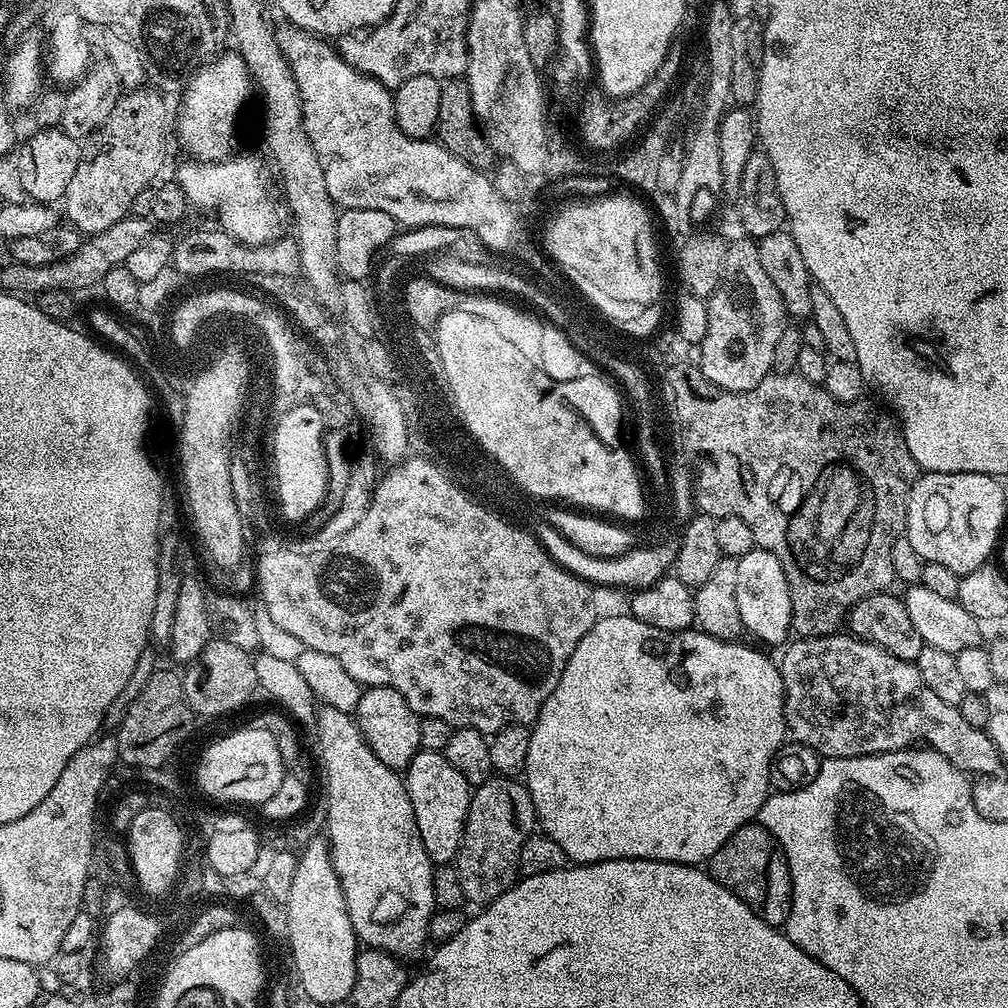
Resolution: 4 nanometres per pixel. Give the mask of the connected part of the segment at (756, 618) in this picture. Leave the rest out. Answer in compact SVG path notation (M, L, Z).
M756 547L738 558L738 614L742 614L745 633L757 636L761 645L783 645L792 632L792 603L782 562L764 548Z

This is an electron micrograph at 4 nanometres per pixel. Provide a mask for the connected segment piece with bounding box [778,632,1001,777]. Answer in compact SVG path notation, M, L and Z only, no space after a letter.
M846 632L832 633L824 636L799 637L793 639L784 649L782 658L780 657L778 667L783 678L784 688L784 718L785 729L789 737L797 744L810 746L815 752L820 753L821 757L837 760L838 758L850 758L851 756L873 756L883 752L905 751L917 744L925 744L927 747L945 756L954 767L959 768L965 774L977 776L992 776L996 769L1001 767L1000 755L989 738L987 731L981 728L974 728L962 716L957 705L943 702L942 698L935 694L930 686L923 681L921 672L917 670L915 663L908 660L898 659L896 655L890 654L884 648L878 647L866 640L855 637Z

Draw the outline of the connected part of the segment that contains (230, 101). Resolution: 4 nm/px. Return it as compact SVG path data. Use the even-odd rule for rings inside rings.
M239 54L224 55L217 55L191 77L179 97L180 117L175 117L174 134L176 130L181 146L196 162L219 162L233 155L240 111L254 96L253 78L246 62Z

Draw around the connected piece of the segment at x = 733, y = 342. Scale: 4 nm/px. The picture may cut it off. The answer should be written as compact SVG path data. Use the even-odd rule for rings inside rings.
M752 238L739 239L728 244L720 285L711 296L707 297L710 322L706 325L706 338L702 338L702 342L698 345L700 372L714 386L727 392L745 392L758 386L762 378L769 376L772 372L774 346L778 338L782 338L782 330L786 327L784 303L778 289L774 287L774 282L770 282L770 277L766 275L762 258L758 258L757 241Z

